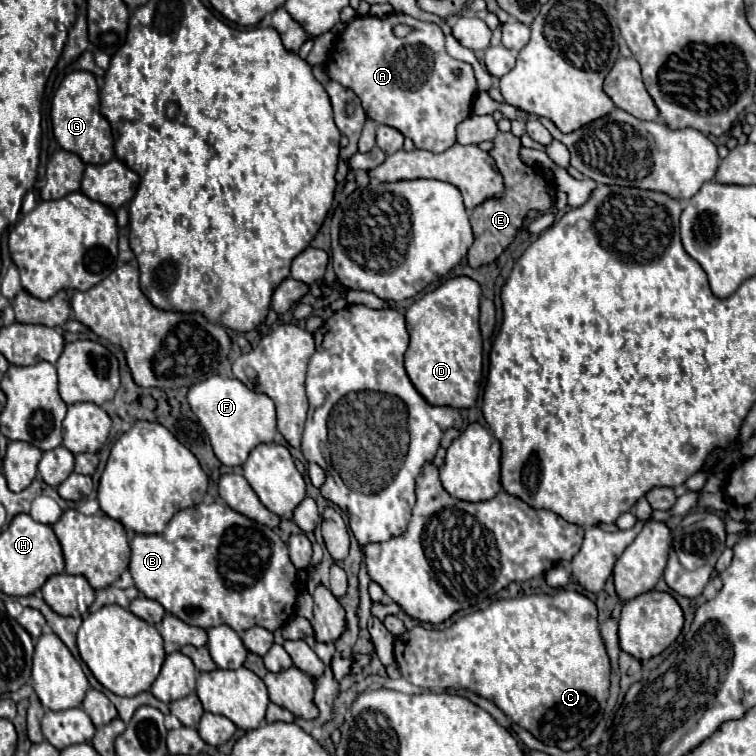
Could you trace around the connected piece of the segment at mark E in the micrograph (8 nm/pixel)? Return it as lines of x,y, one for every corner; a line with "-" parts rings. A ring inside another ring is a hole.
499,132
495,136
493,144
495,144
495,148
491,150
491,156
495,158
497,168
505,178
505,196
499,200
487,200
487,202
479,204
475,210
471,210
471,226
473,226
473,234
475,234
475,242
467,254
471,268
479,268
483,264
495,262
509,248
509,244
515,240
515,236
523,230
523,222
531,210
547,212
553,206
553,186
545,180
545,176
541,172
537,172
535,168
531,172
531,166
521,162
519,138
513,136
511,132

